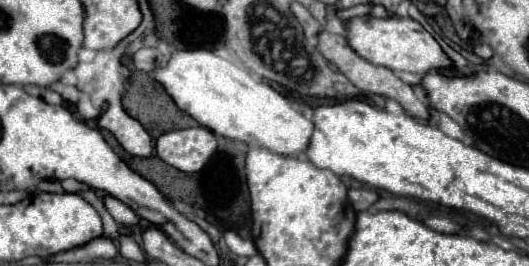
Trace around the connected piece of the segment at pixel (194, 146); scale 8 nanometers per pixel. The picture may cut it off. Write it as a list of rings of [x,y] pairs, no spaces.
[[[202,126],[172,130],[156,140],[158,158],[162,158],[172,168],[188,174],[200,172],[216,154],[216,150],[216,136]]]

